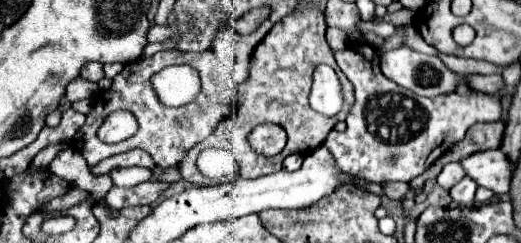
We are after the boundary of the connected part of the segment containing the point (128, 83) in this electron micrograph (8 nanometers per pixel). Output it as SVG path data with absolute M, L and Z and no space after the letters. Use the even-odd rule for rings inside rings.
M177 49L173 51L159 51L147 59L141 61L133 61L129 65L125 65L125 69L113 79L113 87L109 91L103 93L103 97L99 97L91 109L91 113L87 115L85 125L81 127L79 135L81 141L79 143L79 151L85 157L85 161L93 167L97 165L101 159L113 157L117 153L125 153L129 149L143 149L147 151L157 167L175 167L177 163L181 163L181 159L185 159L187 151L191 147L195 147L197 143L201 143L205 137L213 133L215 126L225 117L224 104L219 94L219 79L221 79L221 63L217 61L217 57L213 55L213 51L201 51L201 53L181 53ZM171 61L183 61L189 63L193 69L199 71L201 77L201 93L196 101L183 105L183 107L165 107L159 99L155 89L151 87L151 75L155 75L157 71L161 71L167 63ZM117 109L129 109L135 117L139 117L139 131L121 143L115 145L107 145L103 141L99 141L97 137L97 129L101 127L101 123L105 121L105 117Z

